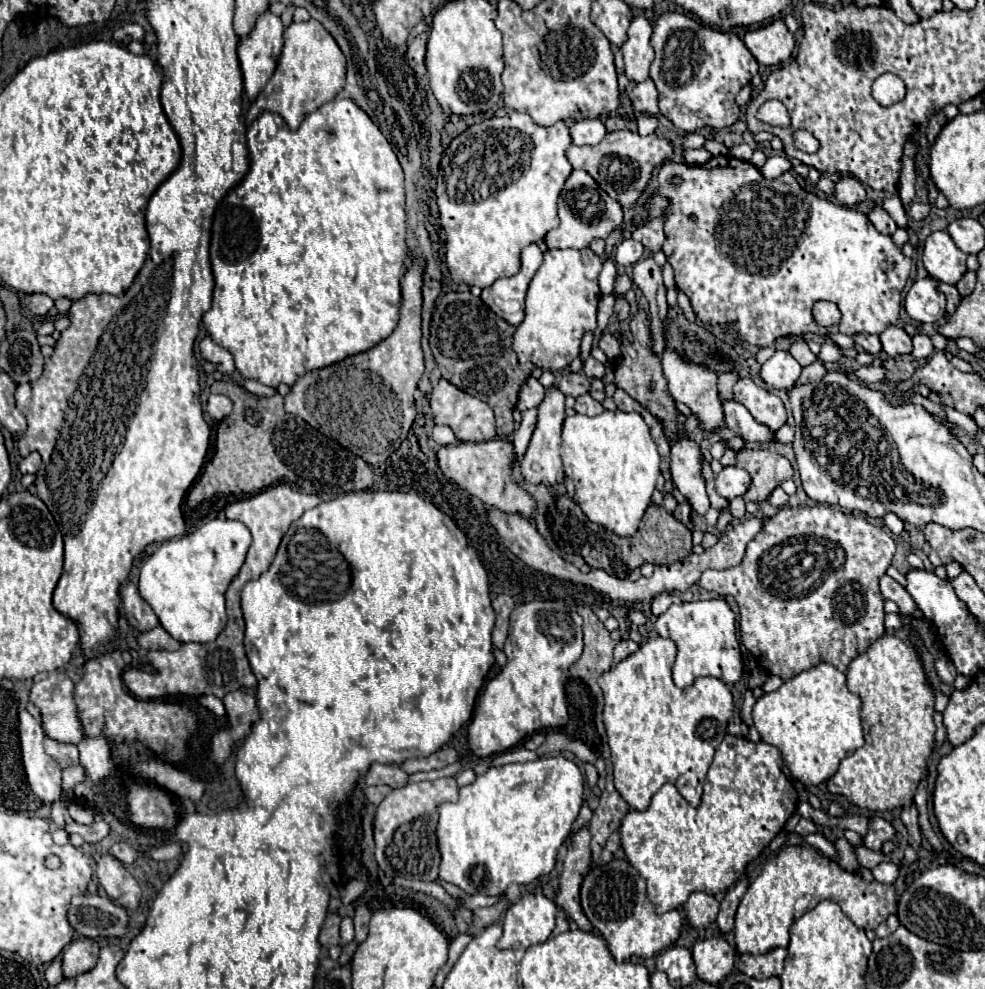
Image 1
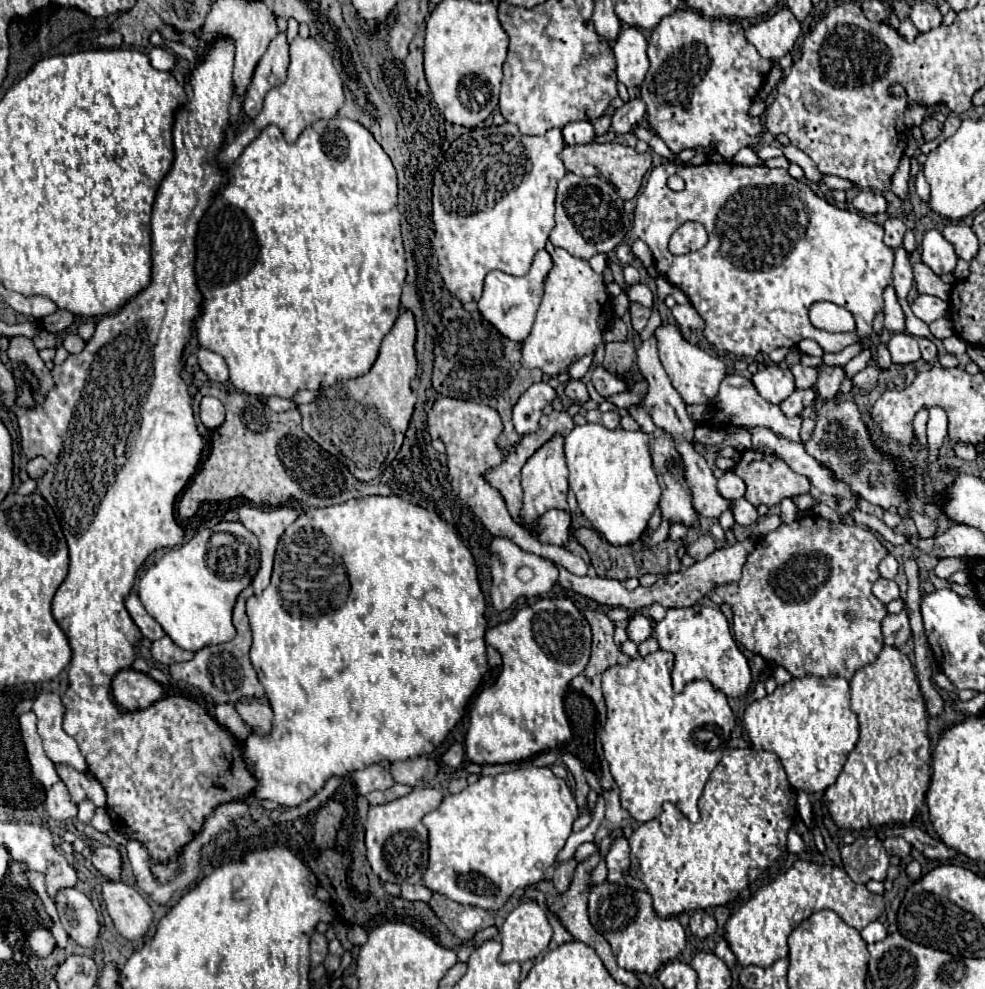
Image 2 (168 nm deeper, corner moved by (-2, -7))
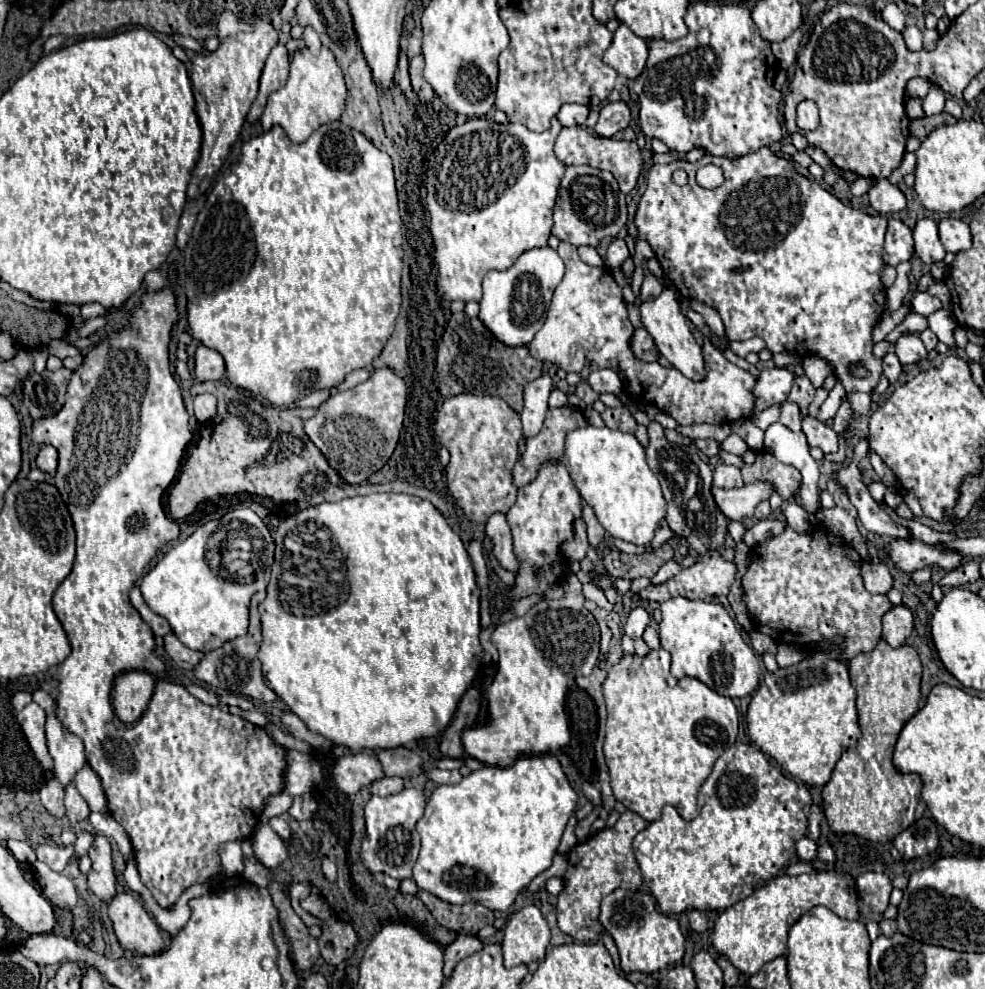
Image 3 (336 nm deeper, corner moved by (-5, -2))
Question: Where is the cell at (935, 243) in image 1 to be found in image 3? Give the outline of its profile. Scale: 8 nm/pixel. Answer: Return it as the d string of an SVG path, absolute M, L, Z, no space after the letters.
M929 218L919 220L913 228L913 238L915 238L915 254L923 260L925 266L931 266L945 258L945 248L939 240L937 224L933 220Z

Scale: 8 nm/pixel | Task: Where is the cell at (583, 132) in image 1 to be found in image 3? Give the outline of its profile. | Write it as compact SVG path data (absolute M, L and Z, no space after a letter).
M565 104L561 106L557 120L563 126L583 126L587 120L587 114L589 114L589 108L583 104Z

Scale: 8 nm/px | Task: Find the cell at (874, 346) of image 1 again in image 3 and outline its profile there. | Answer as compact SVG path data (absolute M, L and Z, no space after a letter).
M889 350L885 356L883 356L883 376L889 380L889 384L895 384L899 380L903 372L903 366L899 362L899 358L895 356L893 350Z

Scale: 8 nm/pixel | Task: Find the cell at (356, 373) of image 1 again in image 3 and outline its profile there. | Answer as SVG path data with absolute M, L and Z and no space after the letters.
M379 368L367 382L347 392L337 392L323 402L317 414L305 422L305 434L325 454L329 466L341 474L343 482L359 484L391 458L403 428L405 404L407 384L389 368Z

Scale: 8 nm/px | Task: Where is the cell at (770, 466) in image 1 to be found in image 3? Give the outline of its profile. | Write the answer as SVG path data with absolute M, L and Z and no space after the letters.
M757 452L755 464L743 466L741 472L745 484L757 480L771 482L783 500L791 500L801 484L801 472L793 466L779 462L771 452Z

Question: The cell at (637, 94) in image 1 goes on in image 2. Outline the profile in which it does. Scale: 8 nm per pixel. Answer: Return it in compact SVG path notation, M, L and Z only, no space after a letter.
M632 99L624 103L620 109L616 109L610 131L628 133L630 127L634 127L638 121L644 119L644 115L646 115L646 103L642 103L642 99Z

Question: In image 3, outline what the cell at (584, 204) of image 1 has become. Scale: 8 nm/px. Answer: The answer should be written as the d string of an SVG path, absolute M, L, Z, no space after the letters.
M567 166L565 176L561 180L557 204L555 204L555 210L553 210L553 220L555 220L555 224L553 224L551 234L557 236L563 242L573 244L573 246L587 244L587 246L595 248L603 236L617 236L619 230L627 222L627 204L625 204L625 198L623 198L623 202L619 198L619 184L617 184L615 176L611 172L597 170L597 168L591 168L591 166Z

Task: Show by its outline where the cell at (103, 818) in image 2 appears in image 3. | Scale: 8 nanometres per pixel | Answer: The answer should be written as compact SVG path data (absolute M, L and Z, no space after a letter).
M83 766L77 772L73 784L77 786L77 792L85 798L85 802L93 812L107 812L107 798L105 798L101 780L89 766Z

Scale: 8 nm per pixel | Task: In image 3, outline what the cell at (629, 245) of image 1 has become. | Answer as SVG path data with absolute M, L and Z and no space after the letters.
M615 238L615 240L609 244L603 262L605 262L607 268L619 268L619 266L627 260L627 256L629 256L629 250L627 250L625 240L623 240L623 238Z

